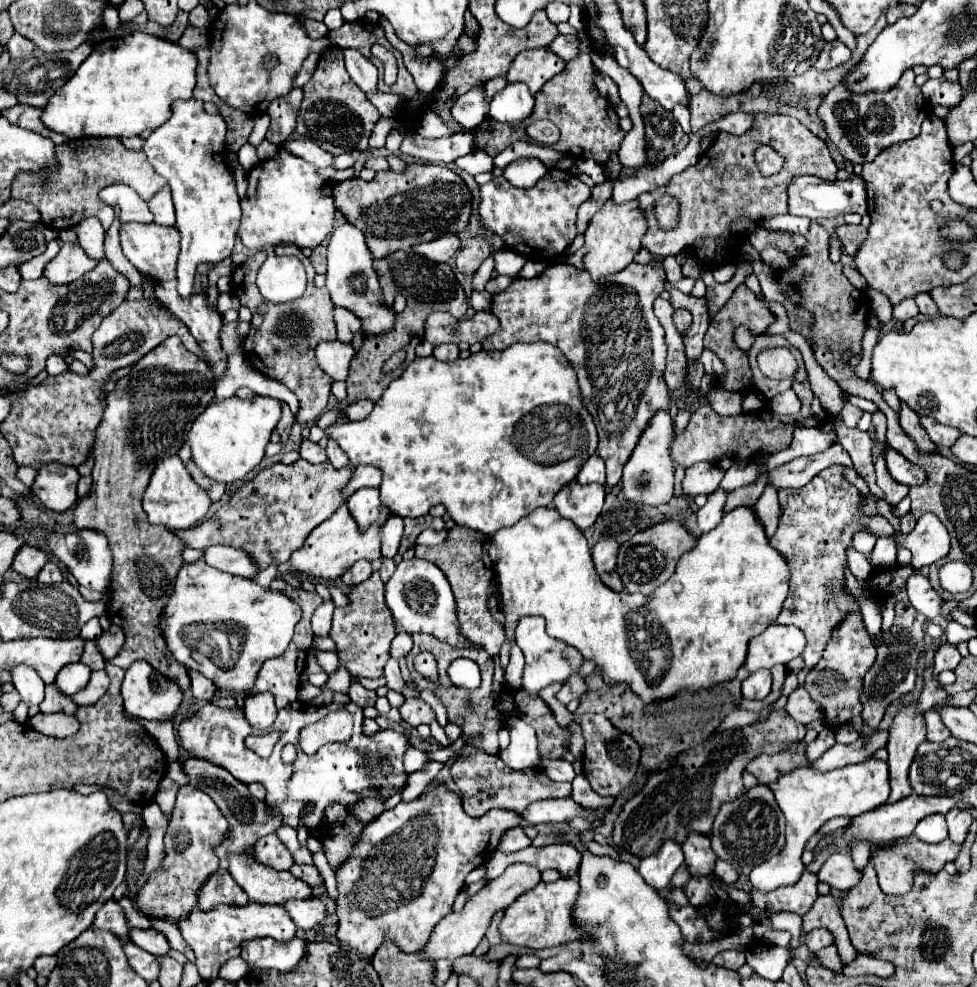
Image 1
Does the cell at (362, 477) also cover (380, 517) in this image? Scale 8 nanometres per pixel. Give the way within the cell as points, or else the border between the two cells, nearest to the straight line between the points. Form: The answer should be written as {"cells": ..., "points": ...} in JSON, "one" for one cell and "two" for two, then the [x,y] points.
{"cells":"two","points":[[345,500],[347,498],[350,498],[355,492],[357,492],[357,490],[363,488],[379,489]]}

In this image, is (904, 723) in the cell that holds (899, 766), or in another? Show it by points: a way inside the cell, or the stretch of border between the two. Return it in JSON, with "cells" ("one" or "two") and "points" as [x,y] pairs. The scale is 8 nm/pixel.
{"cells":"one","points":[[900,752]]}

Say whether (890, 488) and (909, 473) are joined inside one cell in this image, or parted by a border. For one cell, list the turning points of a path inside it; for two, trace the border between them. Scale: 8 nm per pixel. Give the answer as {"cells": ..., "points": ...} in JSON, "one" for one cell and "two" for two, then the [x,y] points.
{"cells":"two","points":[[883,452],[884,461],[886,462],[888,473],[897,482],[899,482],[899,484],[904,484],[905,486],[909,487]]}

